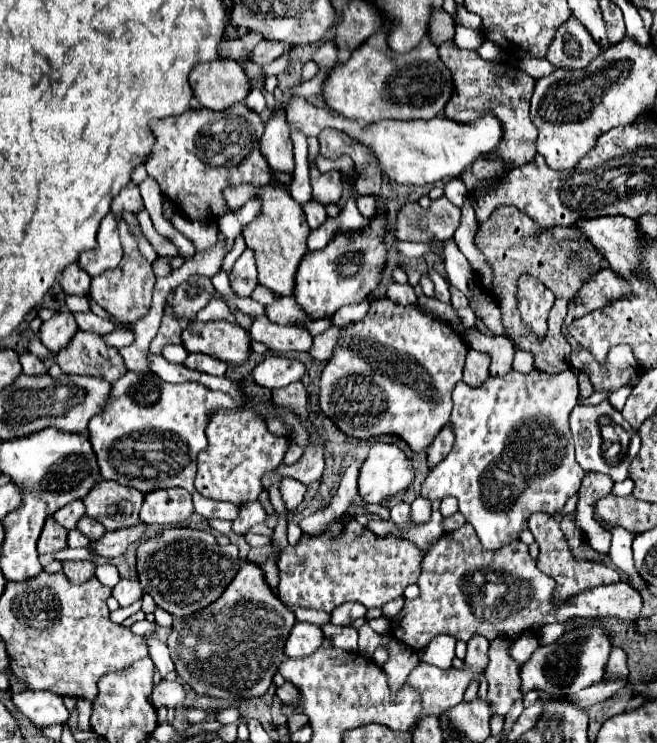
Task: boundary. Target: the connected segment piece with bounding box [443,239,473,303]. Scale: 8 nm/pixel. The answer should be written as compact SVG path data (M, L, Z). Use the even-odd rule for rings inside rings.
M453 239L443 243L445 247L445 271L447 271L447 279L451 285L455 285L467 299L469 303L473 301L473 295L469 293L467 281L473 277L473 269L469 265L469 261L465 259L465 255L459 251L457 243Z

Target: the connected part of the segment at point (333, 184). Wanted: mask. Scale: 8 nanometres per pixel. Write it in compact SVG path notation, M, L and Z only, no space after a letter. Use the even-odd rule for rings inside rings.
M311 167L311 187L313 187L313 199L323 205L339 203L341 193L343 193L339 171L319 173L315 167Z

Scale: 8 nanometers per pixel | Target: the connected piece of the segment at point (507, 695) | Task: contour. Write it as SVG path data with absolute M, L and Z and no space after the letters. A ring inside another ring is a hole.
M495 639L489 651L489 665L485 671L489 683L489 701L499 715L507 715L513 701L519 697L519 663L507 655L507 647L513 641Z

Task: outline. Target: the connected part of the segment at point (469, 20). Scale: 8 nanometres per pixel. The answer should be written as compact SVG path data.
M457 7L456 15L453 17L453 22L457 25L463 25L471 27L471 29L477 29L481 31L483 29L483 23L481 23L481 17L474 15L468 11L465 11L463 7Z

